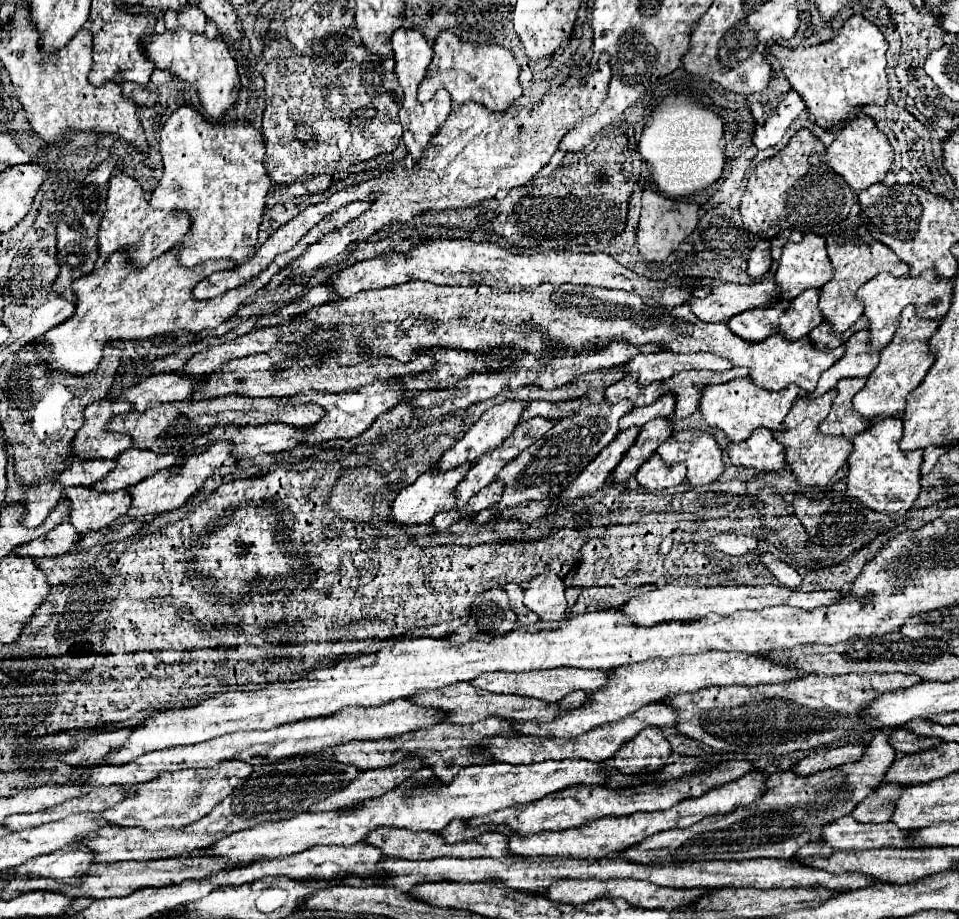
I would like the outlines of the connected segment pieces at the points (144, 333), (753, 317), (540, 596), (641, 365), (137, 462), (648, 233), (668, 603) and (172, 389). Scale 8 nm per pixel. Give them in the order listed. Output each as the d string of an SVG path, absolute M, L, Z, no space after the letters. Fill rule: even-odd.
M353 203L347 204L338 210L328 214L321 222L311 228L301 240L289 251L278 255L269 267L261 272L257 279L251 279L249 283L227 291L225 295L197 301L193 299L193 287L207 277L207 265L201 263L197 267L183 267L177 259L175 251L163 253L157 259L153 259L143 269L135 267L135 263L129 263L125 259L125 253L113 253L111 259L107 259L101 269L95 269L93 273L73 281L73 291L77 295L77 309L71 319L65 323L53 327L45 333L41 339L43 347L49 347L49 369L51 371L67 371L67 373L89 373L95 371L103 347L111 339L145 339L153 335L161 335L167 331L201 331L207 327L217 327L229 317L235 317L239 307L259 289L263 289L271 277L283 270L290 262L305 252L305 248L316 243L328 232L339 229L349 221L365 212L365 209L357 209Z
M781 302L777 304L778 308L745 311L741 315L735 315L733 319L729 319L727 325L735 335L739 335L745 341L763 341L763 339L771 337L773 333L777 333L777 319L787 309L782 305L789 304Z
M545 571L527 583L525 607L535 611L543 621L561 621L567 611L563 591L563 579L553 571Z
M659 351L651 355L639 353L625 365L625 373L637 373L641 387L645 387L653 381L669 379L669 375L677 375L677 371L689 371L689 369L727 371L729 367L733 367L733 363L713 353L673 355L671 351Z
M131 447L127 451L123 451L121 455L117 455L115 459L115 469L109 471L109 475L105 475L105 479L97 481L95 487L97 491L119 491L119 489L127 489L143 479L147 479L149 475L155 475L161 469L167 469L169 465L177 463L181 459L181 453L173 453L173 455L155 455L151 451L141 451L137 447Z
M653 189L643 191L641 205L643 205L641 219L639 219L639 227L637 227L639 251L647 261L665 261L679 247L679 243L687 235L691 235L691 231L695 229L695 225L699 221L699 207L697 207L697 203L663 197L661 193L657 193Z
M665 585L659 589L653 589L649 593L643 593L639 597L633 597L625 607L621 609L627 617L633 617L637 625L651 627L659 621L687 621L697 615L707 613L719 613L729 615L741 609L765 609L769 605L791 605L801 609L815 609L829 603L837 603L837 599L843 599L843 593L839 591L799 591L785 585L763 585L763 587L747 587L747 585L731 585L731 587L677 587L677 585Z
M159 373L141 379L141 383L125 389L117 401L127 401L135 411L147 411L159 403L171 401L187 401L193 395L195 379L175 373Z

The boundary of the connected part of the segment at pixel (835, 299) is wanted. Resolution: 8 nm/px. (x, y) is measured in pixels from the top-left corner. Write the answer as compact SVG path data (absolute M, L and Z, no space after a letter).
M849 216L845 223L837 223L829 233L825 235L827 239L827 251L829 259L833 263L835 275L829 283L821 287L821 299L819 299L819 309L825 315L825 321L833 323L835 333L845 333L861 315L863 315L863 303L855 297L857 289L865 285L869 279L879 275L881 271L889 271L891 275L907 275L909 265L899 261L897 255L883 243L875 241L859 216Z

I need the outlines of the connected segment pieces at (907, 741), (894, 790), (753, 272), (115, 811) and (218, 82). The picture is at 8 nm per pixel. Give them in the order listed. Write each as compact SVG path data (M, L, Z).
M897 727L895 733L889 735L889 743L893 743L893 749L905 755L911 753L921 753L937 747L941 741L939 739L929 739L929 737L917 737L913 731L905 731L905 727Z
M883 781L881 787L877 787L875 793L865 797L857 805L857 809L851 813L853 819L859 823L885 823L893 815L893 803L897 803L897 795L901 795L903 785L895 785L889 781Z
M761 239L757 247L751 251L751 257L747 261L747 273L751 279L759 279L769 271L771 261L773 261L769 249L771 249L771 243L767 239Z
M225 761L205 769L181 769L169 775L159 775L137 787L135 795L125 797L115 807L101 813L101 819L109 819L109 825L117 827L143 827L147 831L157 829L181 829L201 817L205 817L225 795L229 795L245 777L251 775L251 765L241 761Z
M185 29L165 31L161 35L153 33L147 39L145 53L157 67L169 69L179 79L193 83L199 91L201 105L203 105L203 109L207 111L209 117L219 119L237 101L237 93L239 93L237 61L233 57L233 51L225 43L223 35L217 35L217 37L209 39L203 33L191 33L191 31L185 31Z

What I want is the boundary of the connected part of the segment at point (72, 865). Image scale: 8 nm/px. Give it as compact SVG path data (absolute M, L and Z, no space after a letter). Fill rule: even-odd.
M75 847L65 851L53 851L49 855L39 855L37 859L31 859L29 863L11 869L9 875L33 873L55 879L59 883L77 883L81 875L89 871L91 863L93 863L93 853Z

